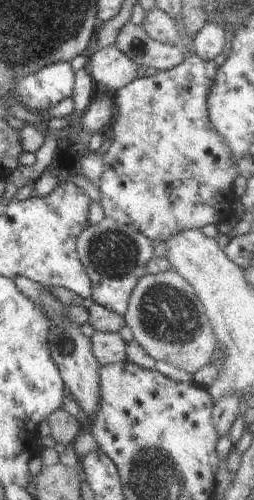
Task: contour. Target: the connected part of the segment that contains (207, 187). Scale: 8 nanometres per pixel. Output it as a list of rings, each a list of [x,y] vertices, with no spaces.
[[[196,54],[186,56],[185,60],[176,67],[166,71],[160,71],[152,77],[136,78],[122,89],[116,89],[115,104],[116,119],[113,121],[114,131],[111,146],[108,152],[103,156],[103,174],[99,181],[98,188],[102,193],[102,208],[104,213],[109,218],[116,220],[126,225],[131,225],[144,234],[148,239],[151,239],[154,244],[166,241],[173,233],[180,229],[202,229],[208,224],[218,225],[223,219],[230,219],[234,216],[234,202],[237,197],[233,192],[232,182],[237,177],[236,164],[229,156],[228,146],[224,140],[215,132],[215,129],[209,124],[207,114],[207,95],[209,89],[213,86],[215,77],[217,76],[217,67],[214,61],[201,60]]]

